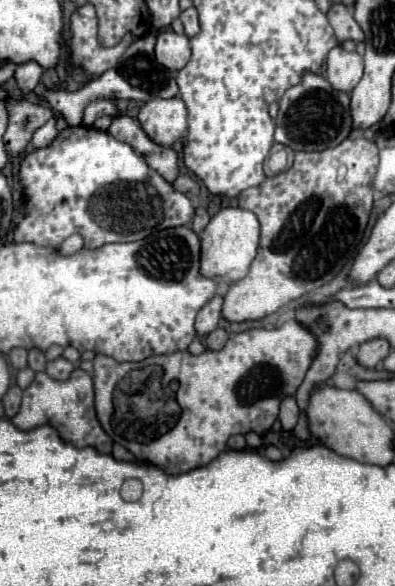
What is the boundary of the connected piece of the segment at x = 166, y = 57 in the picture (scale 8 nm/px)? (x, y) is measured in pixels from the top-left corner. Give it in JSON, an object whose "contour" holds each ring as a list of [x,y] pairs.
{"contour":[[[172,30],[160,32],[158,40],[156,40],[156,48],[154,48],[156,60],[172,70],[178,72],[186,66],[188,58],[190,58],[190,46],[188,46],[188,36],[180,36]]]}

